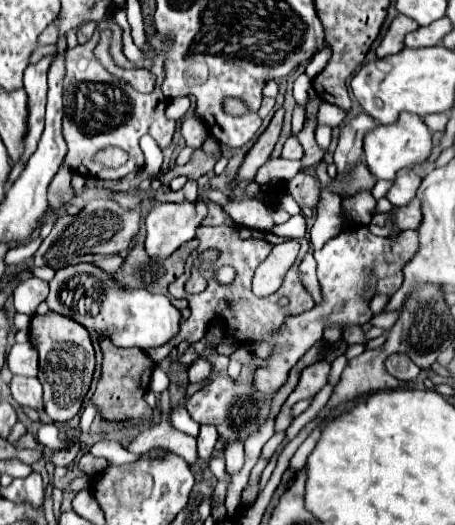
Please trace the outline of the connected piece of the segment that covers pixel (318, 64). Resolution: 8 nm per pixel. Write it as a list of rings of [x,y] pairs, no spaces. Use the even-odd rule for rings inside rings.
[[[329,47],[327,49],[323,49],[323,51],[319,51],[319,55],[315,55],[313,59],[311,59],[311,63],[307,65],[307,75],[313,79],[315,75],[319,75],[323,69],[325,69],[325,65],[327,65],[327,61],[329,61],[329,57],[331,57],[331,51],[329,51]]]

